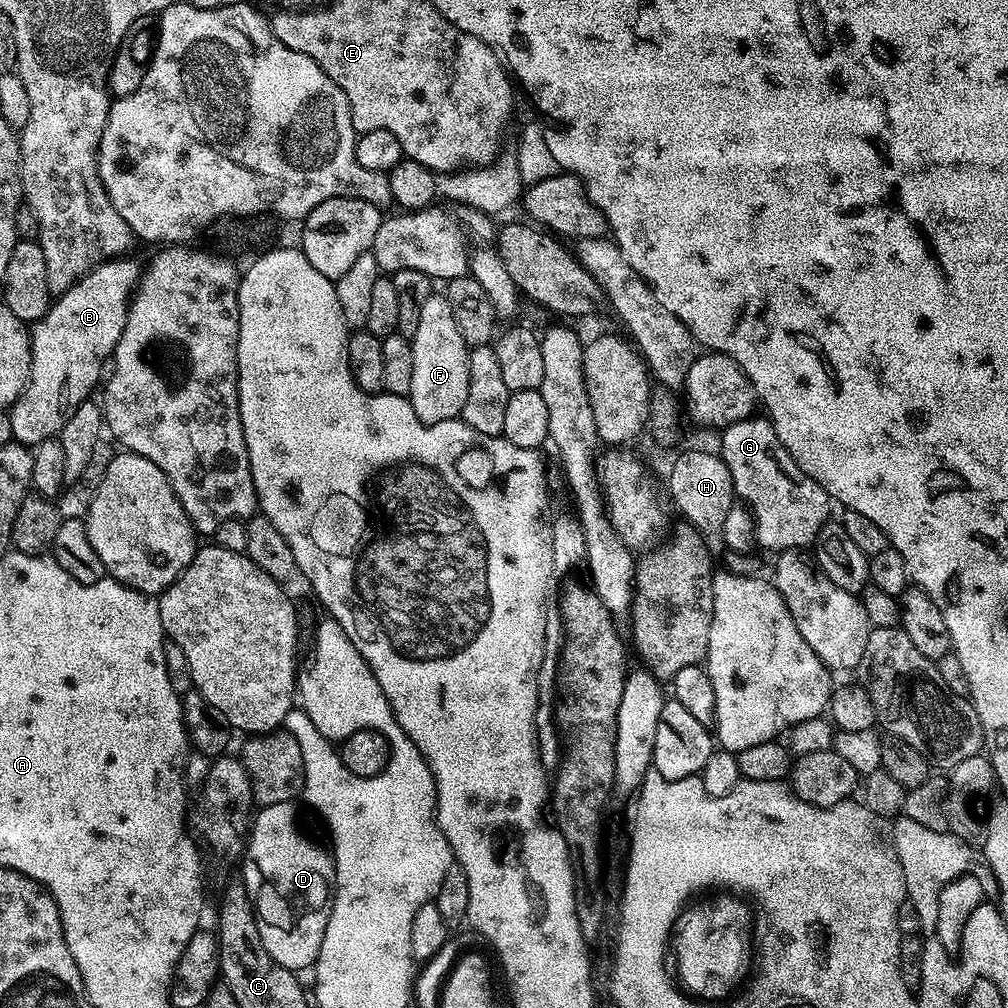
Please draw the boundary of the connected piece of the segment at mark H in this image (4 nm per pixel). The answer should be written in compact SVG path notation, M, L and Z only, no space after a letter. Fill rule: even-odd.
M696 448L693 452L684 452L672 464L668 472L668 492L681 512L683 519L700 531L705 538L719 537L726 522L726 514L732 509L736 491L730 478L726 462L715 451L703 452Z

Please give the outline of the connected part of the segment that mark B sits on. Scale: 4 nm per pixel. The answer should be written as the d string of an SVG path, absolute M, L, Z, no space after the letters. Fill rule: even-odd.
M117 258L91 268L74 286L59 293L48 306L48 313L31 325L32 361L30 378L20 397L10 409L12 418L12 439L15 443L35 446L59 437L62 426L70 422L70 414L93 395L92 387L99 385L106 365L111 361L122 330L126 326L130 297L142 275L141 265L129 258Z

